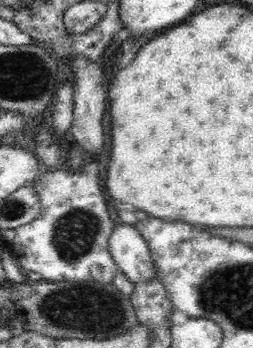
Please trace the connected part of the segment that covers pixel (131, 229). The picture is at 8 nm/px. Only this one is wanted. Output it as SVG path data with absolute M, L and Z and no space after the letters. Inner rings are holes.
M120 222L111 232L109 250L118 271L134 285L151 280L156 274L148 242L134 225Z

